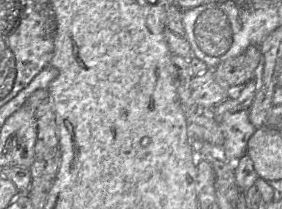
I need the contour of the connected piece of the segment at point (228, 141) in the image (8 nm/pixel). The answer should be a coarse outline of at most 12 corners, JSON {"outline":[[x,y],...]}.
{"outline":[[248,110],[225,113],[225,161],[235,163],[247,154],[256,128]]}

